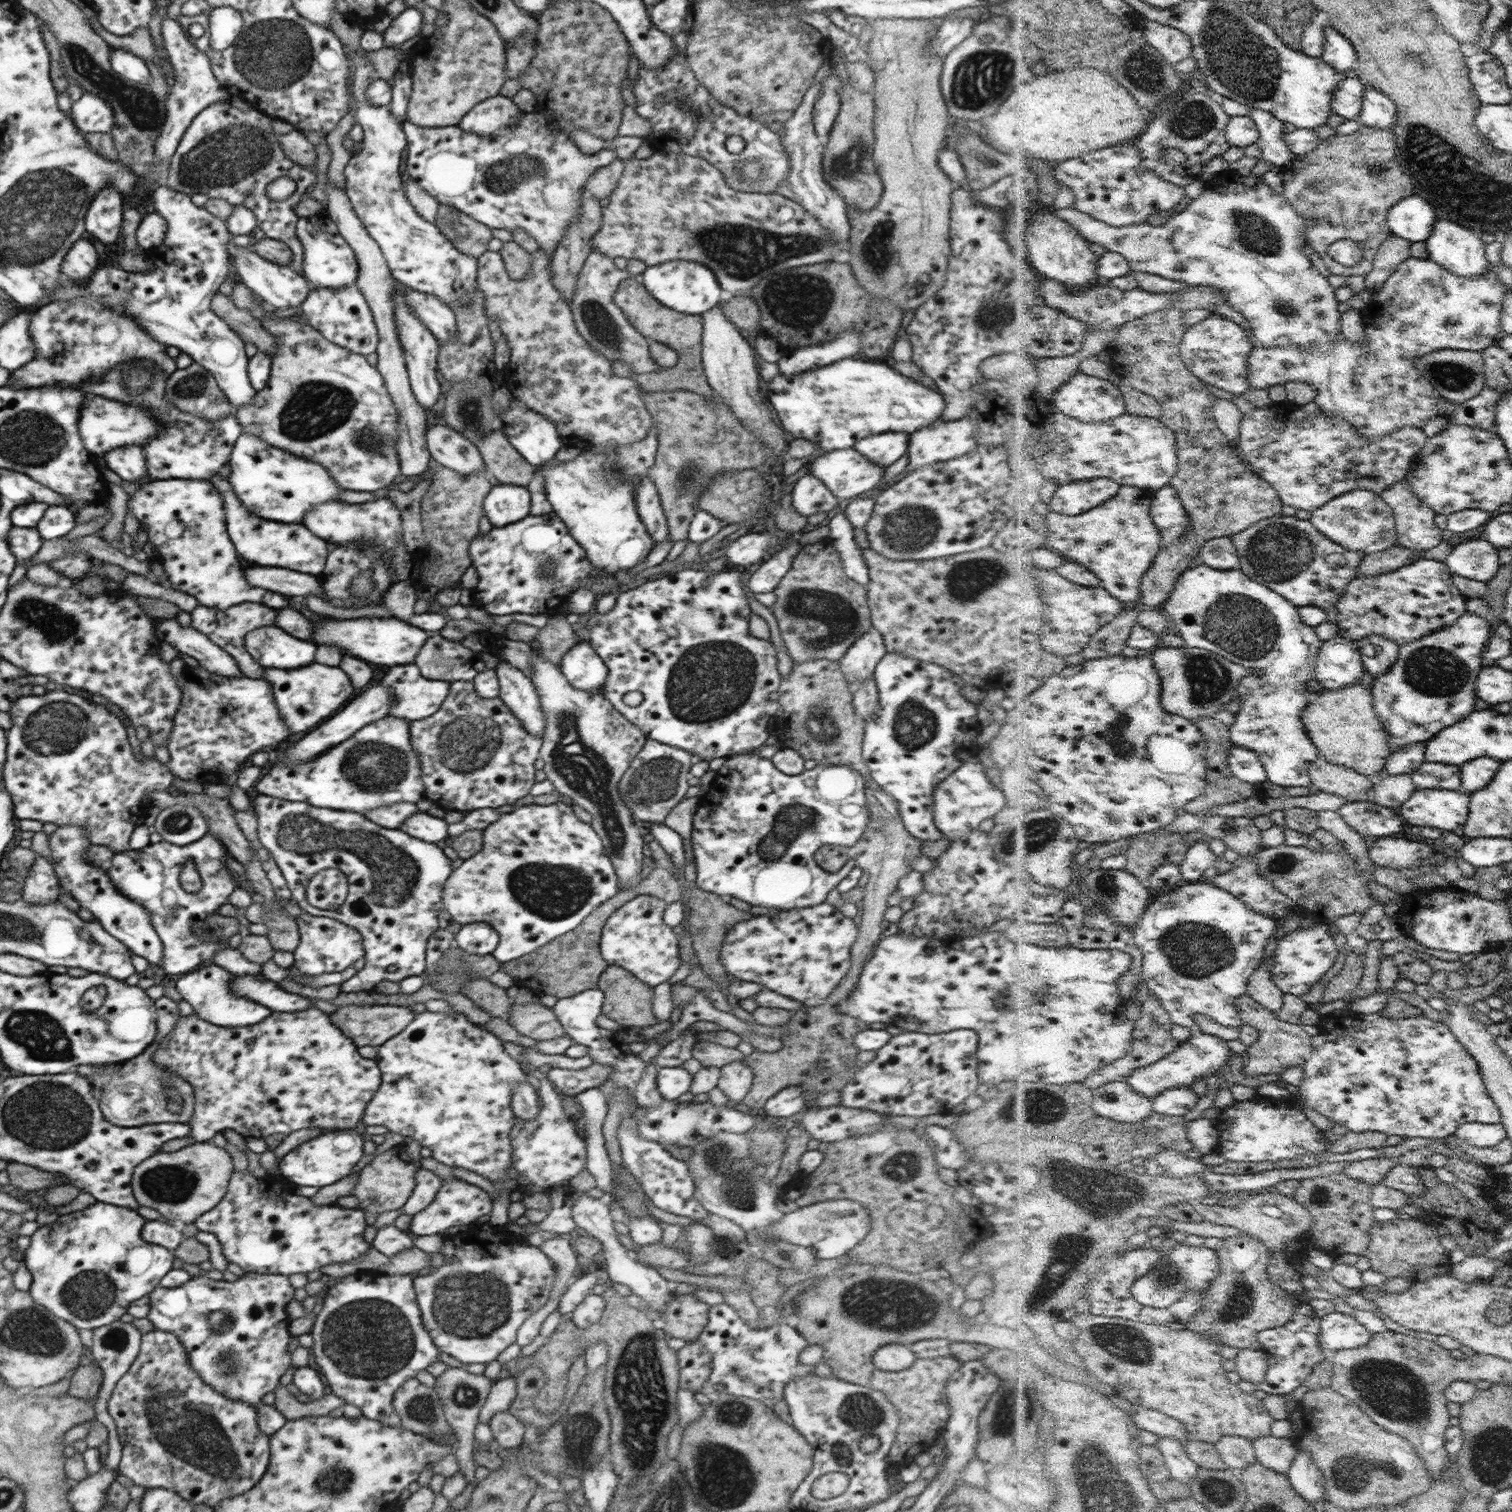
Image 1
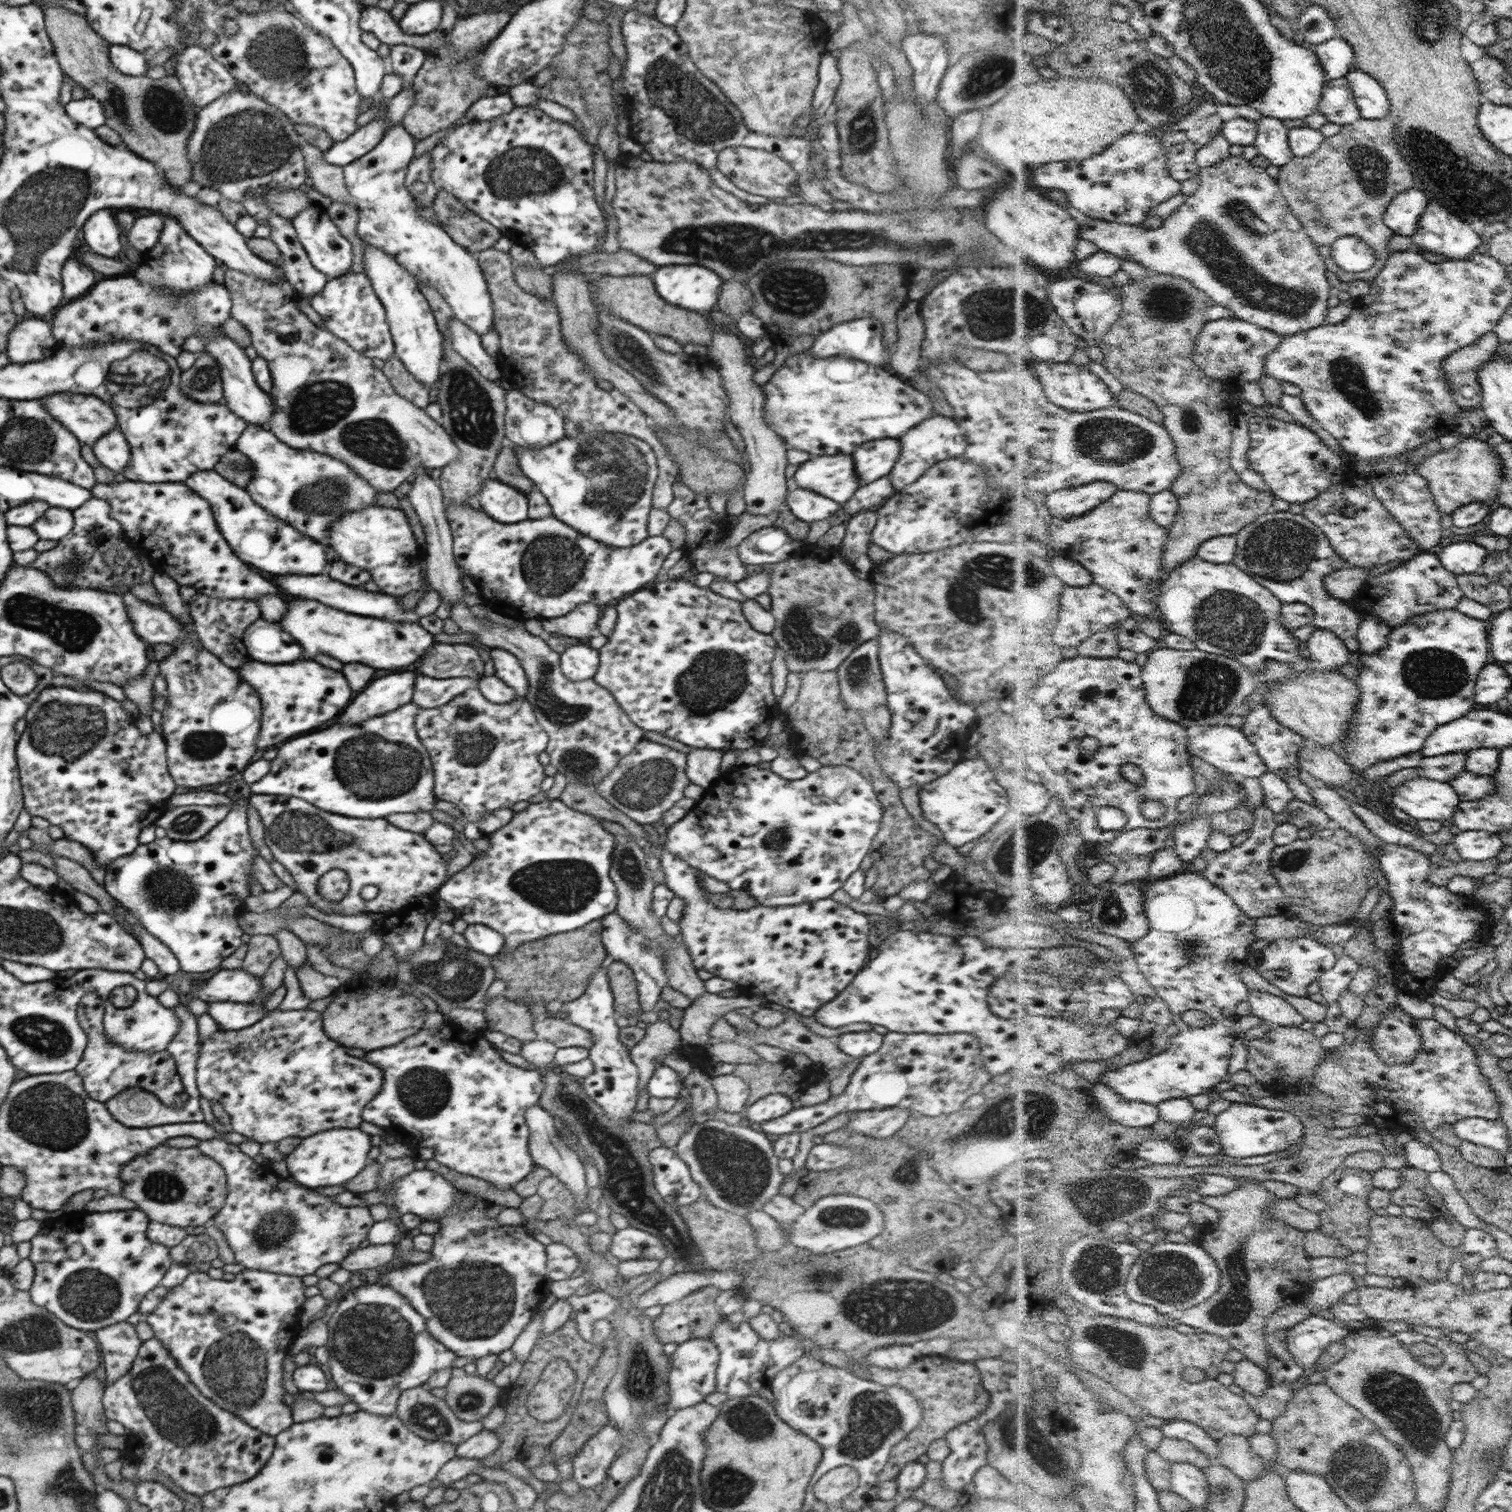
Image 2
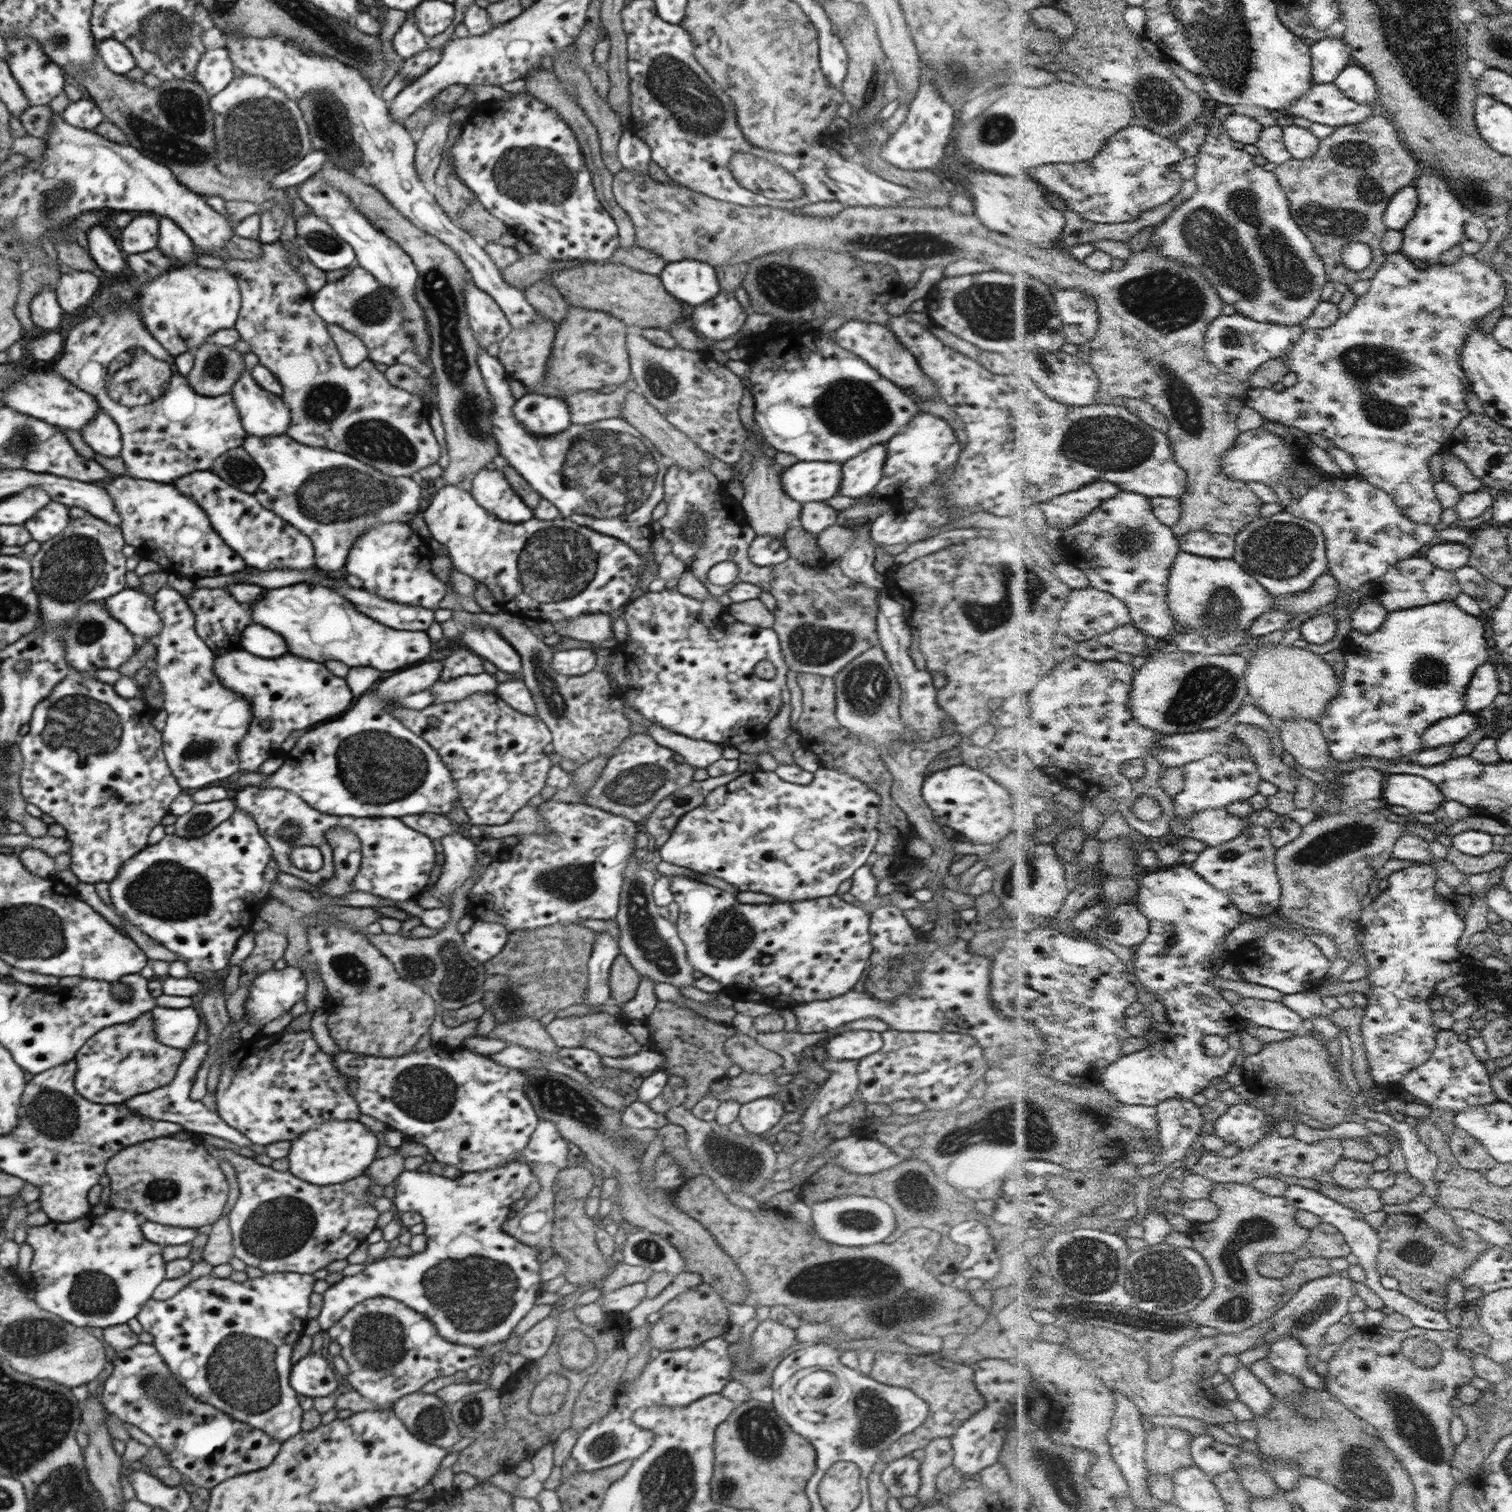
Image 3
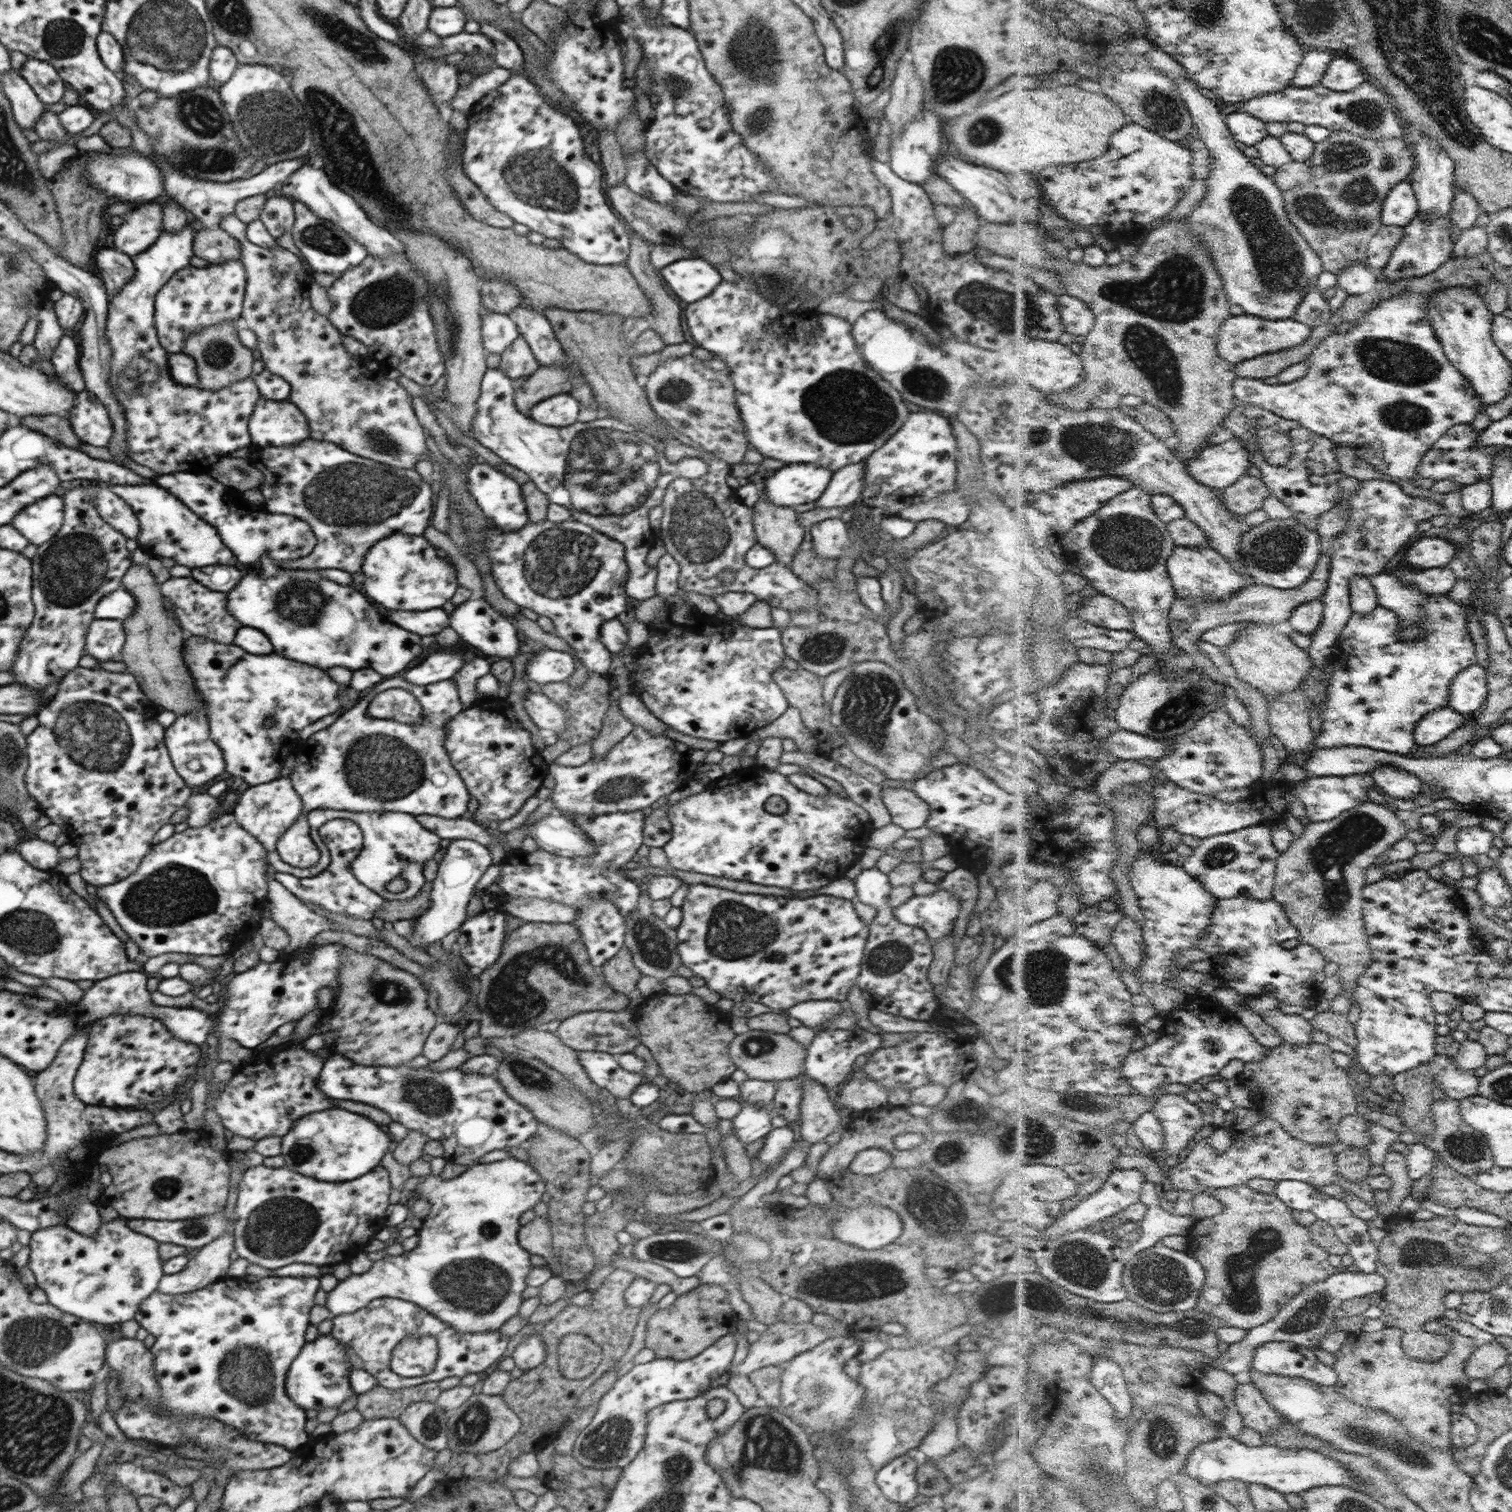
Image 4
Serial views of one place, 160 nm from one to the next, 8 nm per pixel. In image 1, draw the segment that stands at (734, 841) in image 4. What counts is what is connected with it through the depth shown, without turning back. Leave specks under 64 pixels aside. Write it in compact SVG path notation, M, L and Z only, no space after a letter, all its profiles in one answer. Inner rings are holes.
M740 753L727 757L723 766L716 772L715 782L710 784L710 789L705 795L699 797L699 805L693 816L692 827L692 850L695 856L695 864L697 866L697 879L695 884L702 890L717 894L722 898L734 896L748 902L753 906L766 906L766 908L782 908L782 910L806 908L820 904L826 900L826 895L830 890L834 890L844 880L848 873L856 866L854 859L849 859L843 867L835 873L824 871L814 861L814 852L824 846L824 844L838 844L838 846L854 846L861 840L862 834L870 825L872 814L869 811L866 800L866 780L852 767L848 766L832 766L832 765L816 765L812 770L804 770L797 776L789 776L779 772L772 764L771 759L760 757L759 753Z

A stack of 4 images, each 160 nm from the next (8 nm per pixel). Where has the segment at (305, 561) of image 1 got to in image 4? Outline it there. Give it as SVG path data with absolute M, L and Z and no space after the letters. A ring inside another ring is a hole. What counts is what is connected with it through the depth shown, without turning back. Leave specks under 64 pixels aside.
M172 473L165 475L157 475L154 482L170 491L176 498L179 498L192 512L195 512L203 518L205 522L209 522L218 531L221 541L230 549L237 562L240 564L252 564L258 562L264 555L272 558L273 562L293 561L296 558L302 558L307 554L311 554L316 546L317 538L314 531L310 528L307 522L294 518L290 514L276 514L268 512L265 504L258 506L248 503L243 499L242 493L231 487L224 486L218 482L209 473L194 474L194 473Z

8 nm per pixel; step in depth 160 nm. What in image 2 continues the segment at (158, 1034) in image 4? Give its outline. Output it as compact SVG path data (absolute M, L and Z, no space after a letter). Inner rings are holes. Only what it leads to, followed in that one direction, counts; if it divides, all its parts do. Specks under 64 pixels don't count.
M90 991L80 998L76 1008L76 1019L85 1030L89 1041L75 1071L82 1077L84 1090L89 1097L105 1103L115 1094L138 1087L154 1093L166 1106L181 1108L189 1096L184 1090L181 1076L175 1069L175 1062L171 1054L165 1050L150 1053L141 1050L126 1050L120 1044L113 1044L105 1036L104 1015L104 1002L98 994Z

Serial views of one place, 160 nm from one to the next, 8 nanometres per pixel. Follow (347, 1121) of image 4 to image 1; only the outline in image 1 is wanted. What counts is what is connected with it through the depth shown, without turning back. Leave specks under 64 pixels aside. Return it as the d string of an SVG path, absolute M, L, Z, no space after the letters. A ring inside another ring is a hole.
M350 1130L331 1131L300 1144L288 1152L280 1160L280 1172L284 1180L293 1183L297 1187L309 1186L323 1188L332 1185L336 1180L350 1174L350 1170L358 1164L358 1160L364 1156L362 1134Z

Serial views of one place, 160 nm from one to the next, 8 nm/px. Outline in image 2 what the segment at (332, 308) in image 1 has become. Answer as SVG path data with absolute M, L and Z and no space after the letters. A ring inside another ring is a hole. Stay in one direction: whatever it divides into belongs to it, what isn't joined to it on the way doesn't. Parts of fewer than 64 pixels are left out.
M365 272L346 273L341 277L329 279L323 290L312 297L310 305L320 314L323 328L347 342L354 350L371 359L380 358L385 361L396 357L386 310L374 293L371 280Z

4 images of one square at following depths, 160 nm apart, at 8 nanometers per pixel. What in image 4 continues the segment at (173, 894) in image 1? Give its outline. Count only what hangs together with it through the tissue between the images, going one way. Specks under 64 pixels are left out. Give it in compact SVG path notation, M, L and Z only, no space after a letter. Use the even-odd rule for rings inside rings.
M232 813L223 814L207 825L189 826L155 844L132 874L114 884L96 886L95 896L108 905L118 925L148 958L172 952L220 956L235 951L259 930L268 904L266 868L267 850L264 845L243 829Z

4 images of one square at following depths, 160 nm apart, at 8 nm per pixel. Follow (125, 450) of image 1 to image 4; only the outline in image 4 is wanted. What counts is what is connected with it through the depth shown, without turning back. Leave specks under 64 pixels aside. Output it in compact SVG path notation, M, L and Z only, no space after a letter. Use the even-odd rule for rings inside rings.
M84 389L78 392L75 407L71 408L67 416L81 443L108 447L114 427L106 406L92 391Z

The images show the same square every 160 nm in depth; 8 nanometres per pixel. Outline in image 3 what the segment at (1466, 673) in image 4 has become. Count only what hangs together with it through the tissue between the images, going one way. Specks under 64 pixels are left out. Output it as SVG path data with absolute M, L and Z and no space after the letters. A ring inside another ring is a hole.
M1492 662L1478 667L1474 671L1472 681L1468 689L1468 702L1466 713L1475 714L1494 703L1494 699L1500 694L1500 682L1498 682L1498 672Z

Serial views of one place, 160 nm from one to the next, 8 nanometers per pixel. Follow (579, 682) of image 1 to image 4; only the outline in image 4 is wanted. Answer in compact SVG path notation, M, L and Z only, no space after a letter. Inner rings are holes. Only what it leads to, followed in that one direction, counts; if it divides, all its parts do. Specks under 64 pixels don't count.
M541 650L526 666L527 678L538 685L564 682L576 672L576 660L568 652Z

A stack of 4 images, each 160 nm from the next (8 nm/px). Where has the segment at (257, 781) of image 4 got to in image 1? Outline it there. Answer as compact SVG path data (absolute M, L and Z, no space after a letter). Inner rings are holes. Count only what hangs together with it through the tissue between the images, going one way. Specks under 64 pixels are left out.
M313 663L289 670L266 669L262 680L272 686L274 704L282 714L282 720L288 725L293 739L315 729L318 724L327 722L355 697L348 676L340 668L324 664Z

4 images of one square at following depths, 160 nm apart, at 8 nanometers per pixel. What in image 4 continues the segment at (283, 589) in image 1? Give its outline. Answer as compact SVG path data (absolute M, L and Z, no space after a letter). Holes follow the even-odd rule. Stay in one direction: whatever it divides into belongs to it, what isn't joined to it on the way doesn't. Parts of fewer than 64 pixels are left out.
M443 608L425 611L385 609L382 612L392 623L420 637L439 634L450 626L450 617Z

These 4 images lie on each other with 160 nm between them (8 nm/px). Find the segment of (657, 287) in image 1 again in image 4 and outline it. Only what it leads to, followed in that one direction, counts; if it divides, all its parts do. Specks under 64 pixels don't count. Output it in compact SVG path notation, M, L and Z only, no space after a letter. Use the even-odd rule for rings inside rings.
M700 256L678 259L658 271L664 282L682 301L690 305L714 293L714 288L723 280L716 267Z

